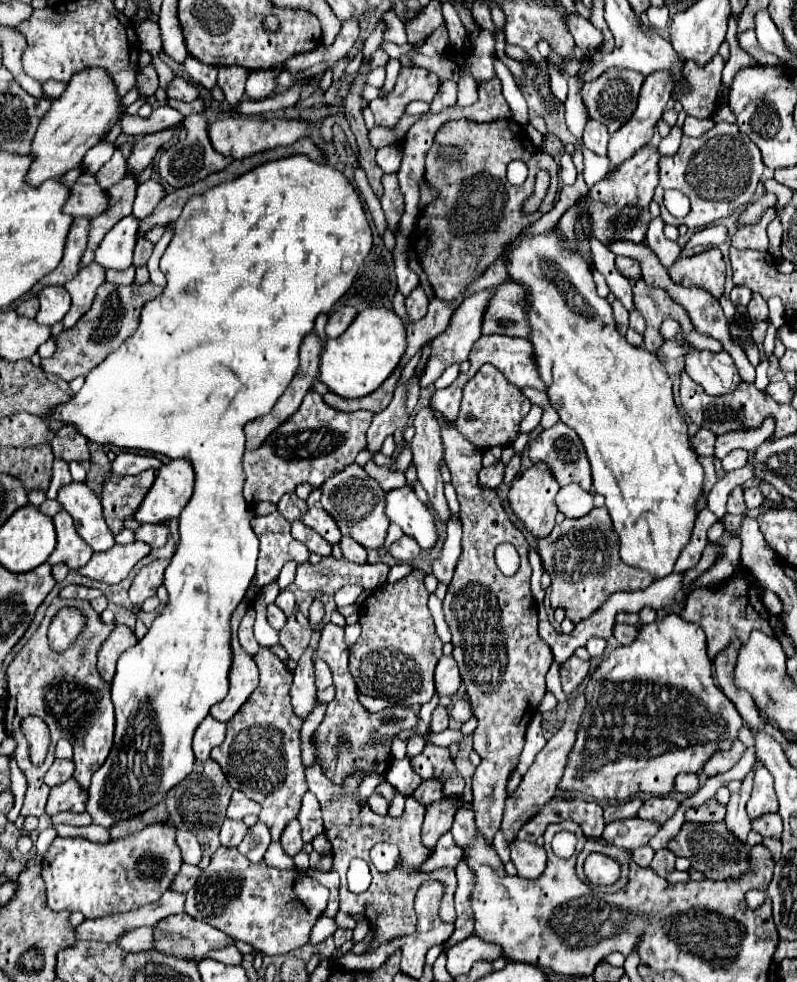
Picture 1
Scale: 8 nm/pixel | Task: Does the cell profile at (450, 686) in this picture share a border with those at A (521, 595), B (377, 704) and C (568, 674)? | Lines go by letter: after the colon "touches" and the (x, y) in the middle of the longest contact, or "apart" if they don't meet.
A: touches (458, 669)
B: apart
C: apart

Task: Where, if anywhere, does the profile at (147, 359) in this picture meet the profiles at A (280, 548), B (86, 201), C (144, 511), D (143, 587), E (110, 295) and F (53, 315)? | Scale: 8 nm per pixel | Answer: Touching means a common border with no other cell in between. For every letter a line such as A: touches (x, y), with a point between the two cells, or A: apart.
A: touches (258, 552)
B: apart
C: touches (193, 481)
D: touches (164, 571)
E: touches (129, 337)
F: apart

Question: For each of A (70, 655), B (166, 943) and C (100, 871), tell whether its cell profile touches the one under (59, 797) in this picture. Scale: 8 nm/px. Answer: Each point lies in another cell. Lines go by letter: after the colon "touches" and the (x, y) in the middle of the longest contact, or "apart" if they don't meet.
A: touches (78, 786)
B: apart
C: apart

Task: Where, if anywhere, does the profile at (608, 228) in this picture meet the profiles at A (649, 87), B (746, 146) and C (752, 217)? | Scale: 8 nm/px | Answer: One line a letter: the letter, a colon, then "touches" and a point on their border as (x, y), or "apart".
A: touches (628, 158)
B: touches (659, 178)
C: apart

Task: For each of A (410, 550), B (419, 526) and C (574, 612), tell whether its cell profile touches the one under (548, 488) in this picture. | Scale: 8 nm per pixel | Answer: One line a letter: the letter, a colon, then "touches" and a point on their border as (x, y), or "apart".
A: apart
B: apart
C: touches (546, 536)

